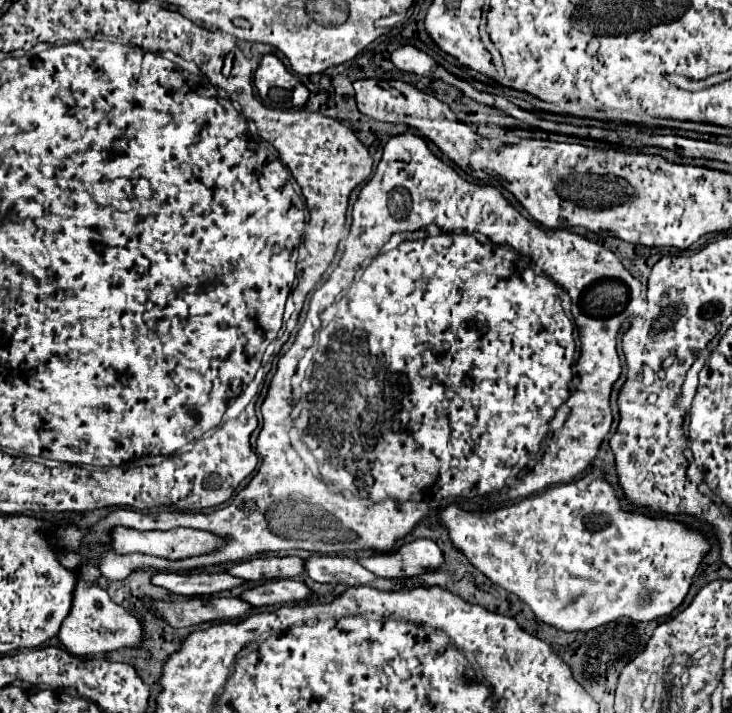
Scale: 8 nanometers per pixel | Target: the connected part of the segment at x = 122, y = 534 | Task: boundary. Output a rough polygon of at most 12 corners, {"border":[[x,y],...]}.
{"border":[[115,529],[117,553],[185,559],[223,541],[207,531]]}

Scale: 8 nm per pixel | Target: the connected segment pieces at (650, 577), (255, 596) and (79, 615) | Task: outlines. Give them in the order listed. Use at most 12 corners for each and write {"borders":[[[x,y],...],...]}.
{"borders":[[[605,473],[451,543],[559,631],[671,615],[711,543]],[[281,579],[243,591],[253,607],[287,605],[309,597],[295,579]],[[77,581],[57,639],[73,655],[141,645],[141,623]]]}

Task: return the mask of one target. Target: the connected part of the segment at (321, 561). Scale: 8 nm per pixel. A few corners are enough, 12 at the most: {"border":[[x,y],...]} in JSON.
{"border":[[311,555],[305,575],[347,587],[377,579],[351,557]]}

